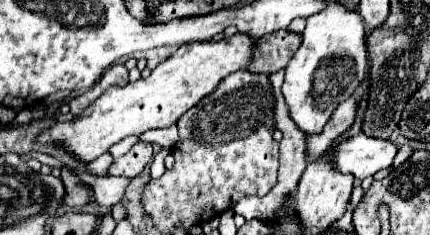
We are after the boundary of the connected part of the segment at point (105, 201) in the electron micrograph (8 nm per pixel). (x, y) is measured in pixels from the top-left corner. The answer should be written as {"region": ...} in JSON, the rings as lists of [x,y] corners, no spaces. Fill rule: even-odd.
{"region":[[[75,168],[72,170],[74,174],[81,177],[93,189],[95,203],[99,207],[113,207],[113,205],[117,205],[123,199],[125,189],[127,189],[127,185],[131,181],[127,177],[109,177],[109,175],[105,175],[105,177],[93,177],[93,175],[81,173],[81,171]]]}

